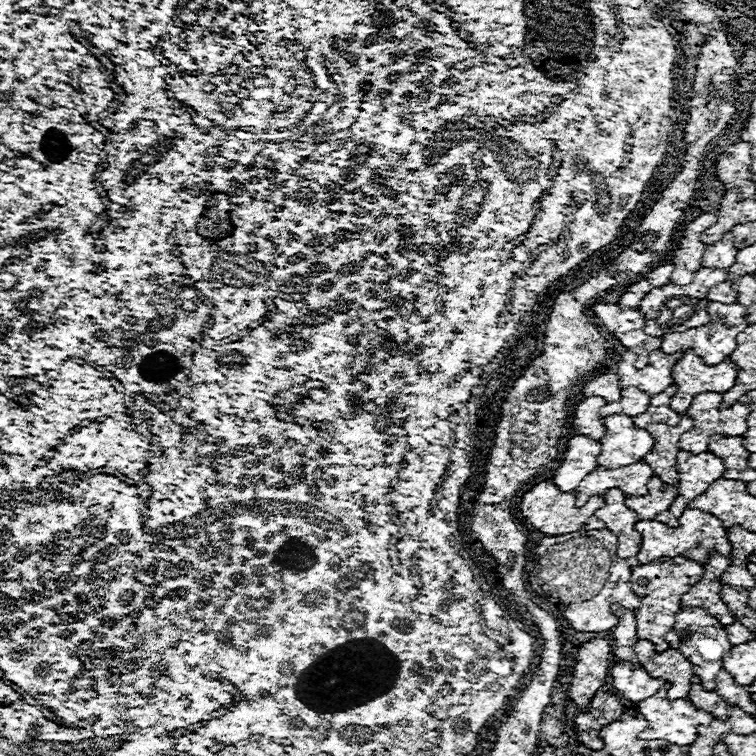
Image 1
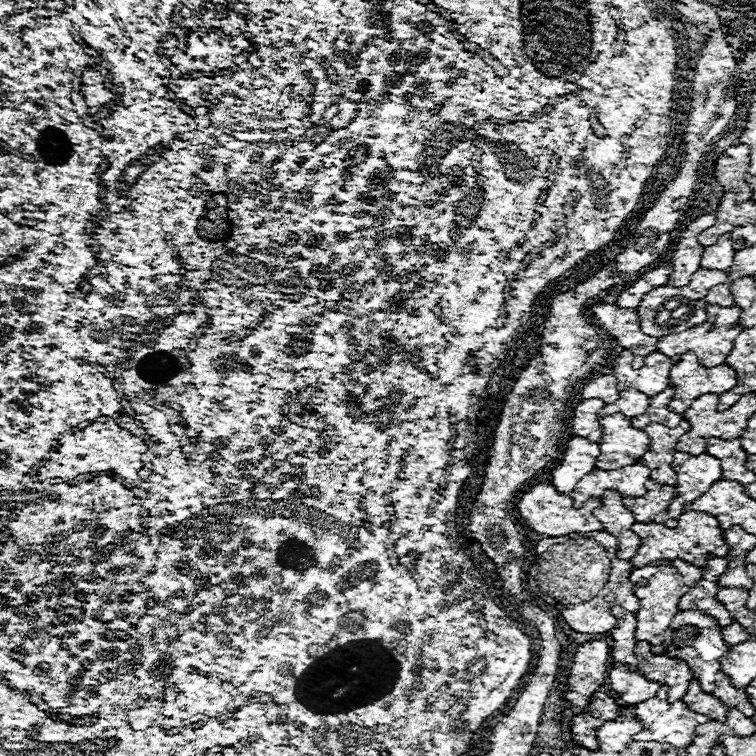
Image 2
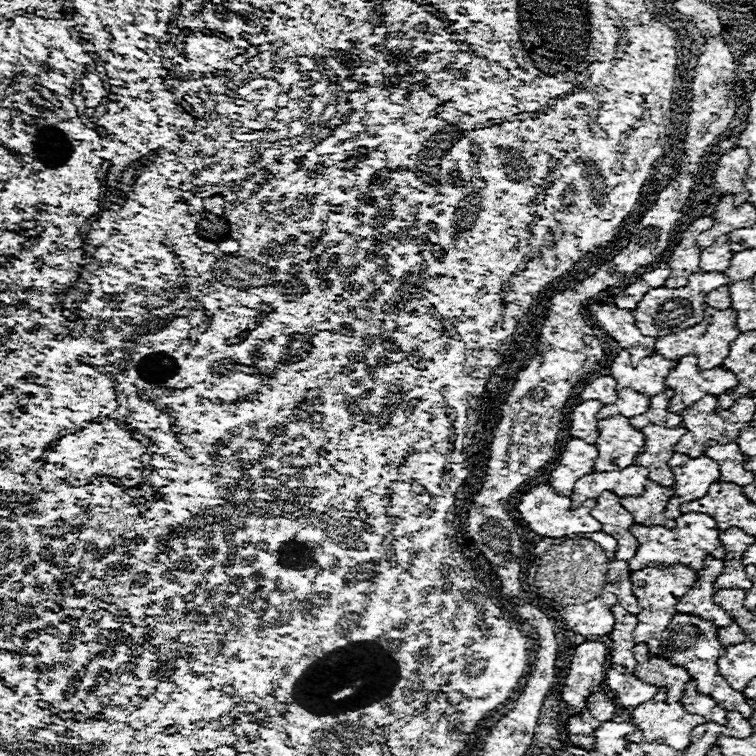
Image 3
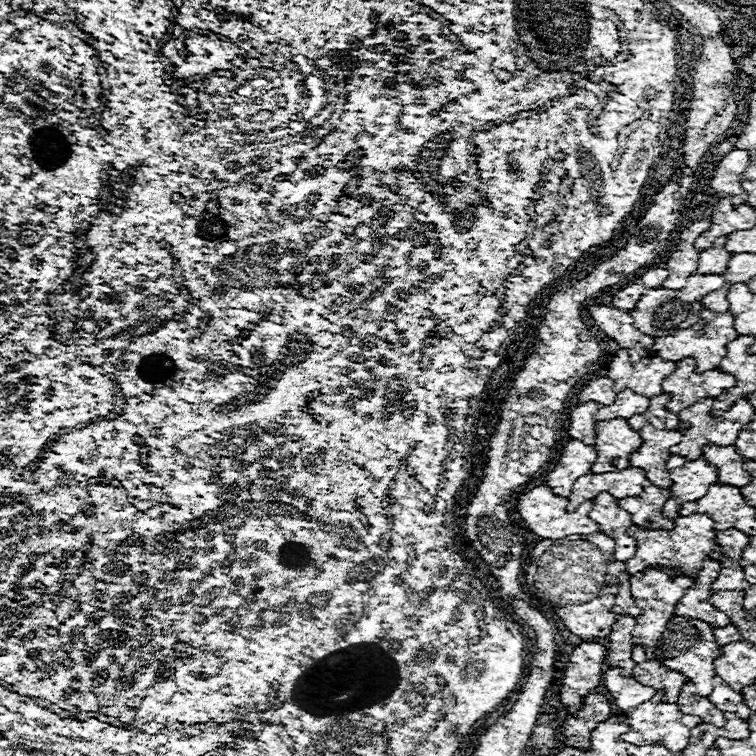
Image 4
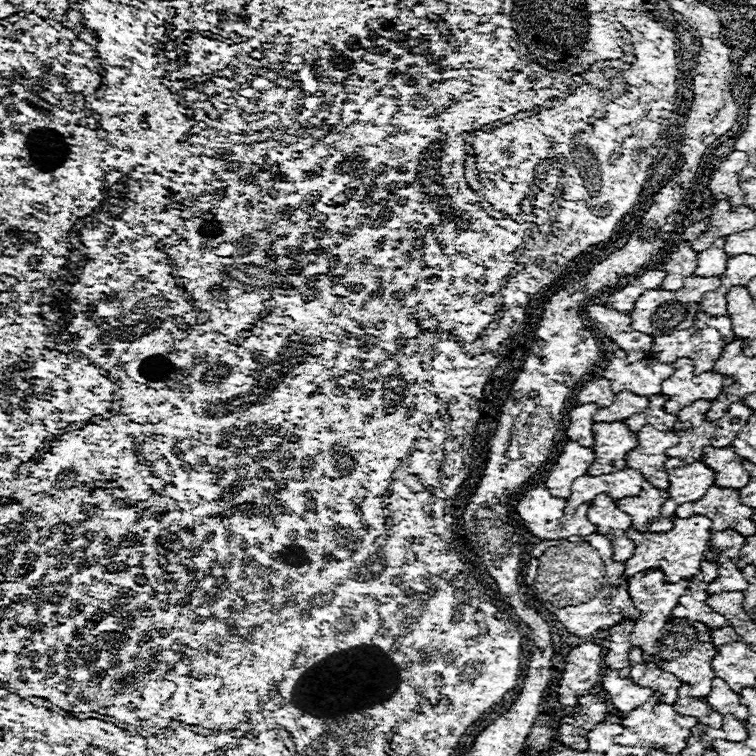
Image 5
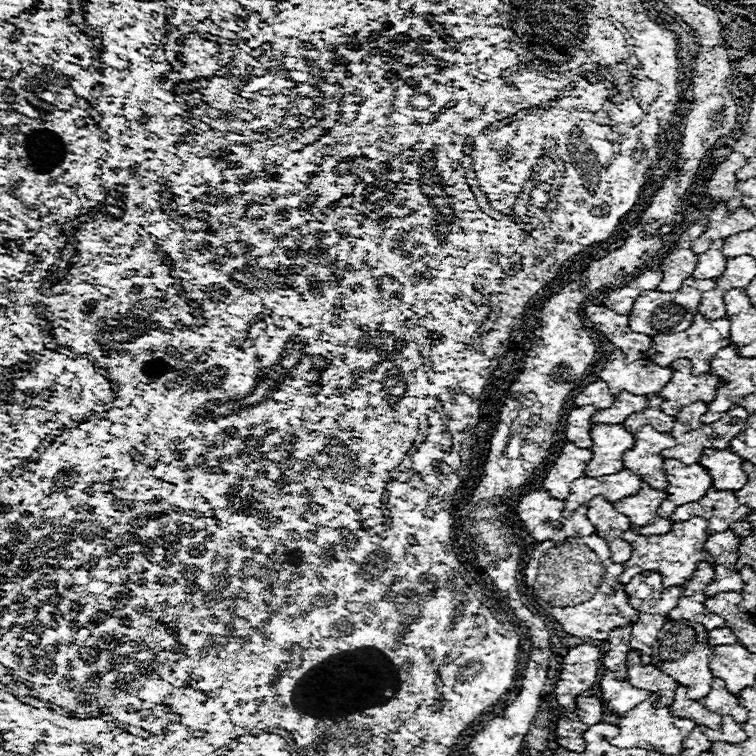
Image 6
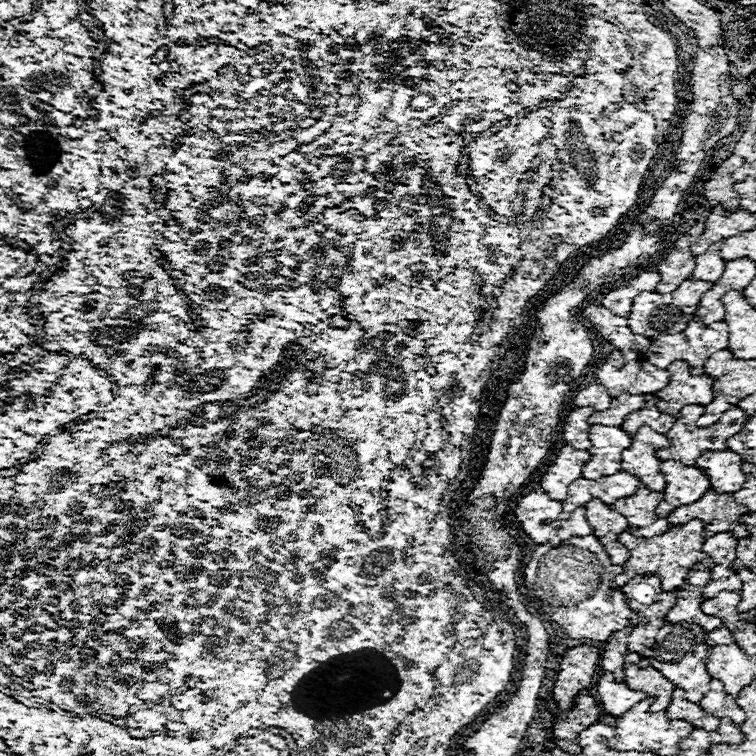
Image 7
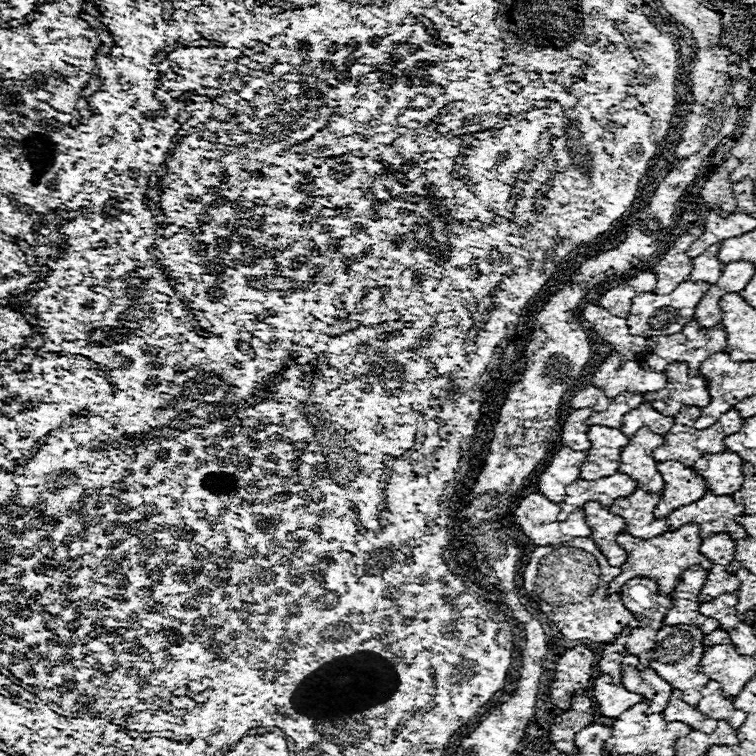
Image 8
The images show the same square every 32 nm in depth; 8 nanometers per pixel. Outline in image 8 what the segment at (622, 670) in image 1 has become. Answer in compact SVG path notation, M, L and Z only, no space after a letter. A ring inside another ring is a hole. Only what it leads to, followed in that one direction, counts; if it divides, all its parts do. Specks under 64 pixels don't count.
M600 676L592 684L592 700L604 718L618 718L622 712L642 702L640 694L628 692L622 684L612 684L610 676Z

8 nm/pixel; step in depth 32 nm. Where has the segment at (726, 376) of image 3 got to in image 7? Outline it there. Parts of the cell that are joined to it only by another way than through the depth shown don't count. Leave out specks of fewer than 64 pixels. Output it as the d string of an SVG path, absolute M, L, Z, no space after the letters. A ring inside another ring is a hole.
M672 362L668 366L670 372L670 382L660 394L654 394L658 400L666 404L656 404L656 408L662 414L676 416L682 406L688 404L710 404L712 402L712 378L708 376L690 376L690 366L688 362Z

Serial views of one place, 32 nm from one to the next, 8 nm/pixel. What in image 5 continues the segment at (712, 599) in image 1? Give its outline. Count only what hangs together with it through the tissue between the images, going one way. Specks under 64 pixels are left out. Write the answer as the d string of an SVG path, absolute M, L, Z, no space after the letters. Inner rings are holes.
M688 590L688 594L684 594L678 600L678 606L672 610L672 618L688 618L688 620L704 622L710 630L728 626L728 620L724 616L712 612L706 606L706 598L708 594L704 590Z

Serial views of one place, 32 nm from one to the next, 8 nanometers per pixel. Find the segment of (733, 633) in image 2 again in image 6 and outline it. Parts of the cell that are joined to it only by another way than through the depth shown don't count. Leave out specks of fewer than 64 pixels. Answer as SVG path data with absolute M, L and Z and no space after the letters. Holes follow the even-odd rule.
M716 628L708 632L708 644L710 646L718 646L724 642L736 642L736 636L732 634L730 628Z

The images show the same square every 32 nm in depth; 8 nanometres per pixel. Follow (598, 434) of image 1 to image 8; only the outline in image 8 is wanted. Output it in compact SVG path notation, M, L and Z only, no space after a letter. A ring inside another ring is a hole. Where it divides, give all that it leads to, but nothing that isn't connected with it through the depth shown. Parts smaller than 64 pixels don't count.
M584 408L584 410L572 410L562 426L562 444L572 448L572 450L588 450L590 440L586 438L588 426L584 424L586 418L592 416L592 410Z

